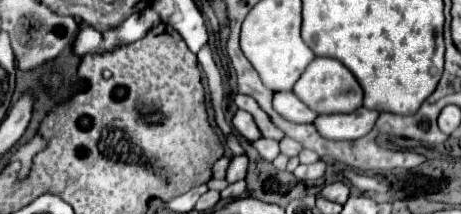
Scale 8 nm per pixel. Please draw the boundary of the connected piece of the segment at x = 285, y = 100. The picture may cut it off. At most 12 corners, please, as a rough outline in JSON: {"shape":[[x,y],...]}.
{"shape":[[292,91],[274,93],[272,105],[292,123],[312,123],[318,113],[306,109]]}

